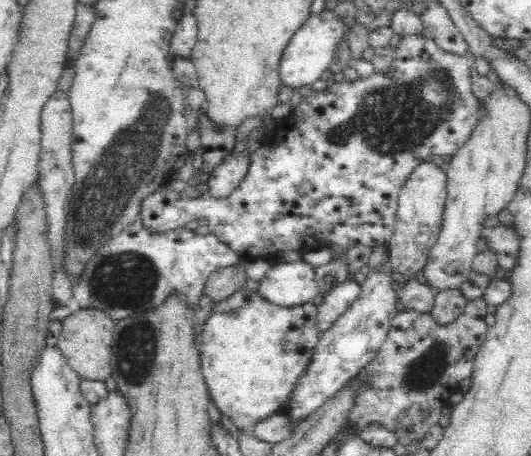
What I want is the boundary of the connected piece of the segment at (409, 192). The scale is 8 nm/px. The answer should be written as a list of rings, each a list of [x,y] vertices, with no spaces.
[[[431,159],[416,165],[407,181],[403,183],[397,203],[393,233],[386,244],[388,261],[391,263],[392,272],[415,278],[425,267],[431,248],[436,244],[442,230],[446,206],[445,168],[437,167]]]

